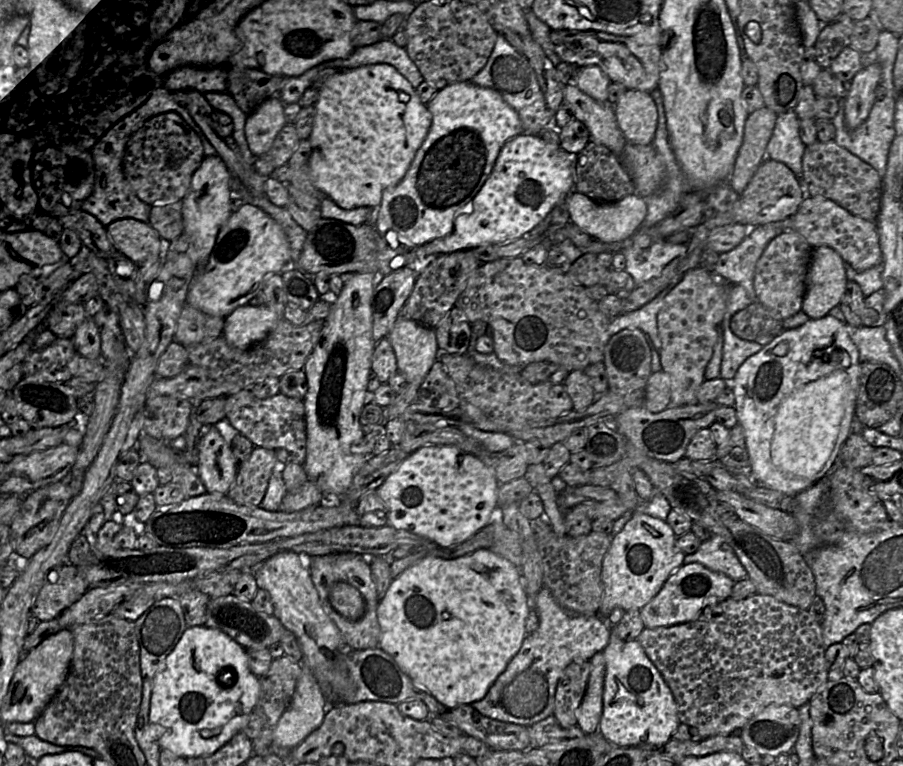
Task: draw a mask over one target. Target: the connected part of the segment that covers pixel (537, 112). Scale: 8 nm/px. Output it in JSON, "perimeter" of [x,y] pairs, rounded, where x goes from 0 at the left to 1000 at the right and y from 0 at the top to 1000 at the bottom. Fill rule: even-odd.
{"perimeter":[[[554,44],[536,89],[522,104],[525,110],[548,117],[574,149],[581,175],[595,176],[601,168],[617,167],[615,146],[605,136],[591,90],[580,70],[575,69]]]}

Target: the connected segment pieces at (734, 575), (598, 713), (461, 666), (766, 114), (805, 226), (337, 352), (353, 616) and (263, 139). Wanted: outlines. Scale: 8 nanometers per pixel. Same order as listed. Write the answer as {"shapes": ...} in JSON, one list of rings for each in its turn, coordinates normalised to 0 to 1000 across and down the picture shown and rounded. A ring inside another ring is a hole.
{"shapes":[[[[788,698],[787,704],[776,708],[770,722],[757,726],[756,735],[757,738],[775,735],[791,747],[808,753],[814,760],[828,753],[811,714],[796,698]]],[[[661,851],[653,860],[654,876],[648,906],[638,927],[639,946],[648,957],[663,954],[668,928],[668,899],[670,885],[670,860],[667,851]]],[[[529,717],[522,723],[505,730],[491,730],[474,725],[447,744],[441,753],[434,756],[429,773],[420,783],[417,792],[421,817],[419,845],[435,858],[444,876],[456,888],[458,896],[474,903],[492,922],[503,924],[514,919],[523,919],[533,914],[539,906],[544,894],[576,849],[583,832],[581,812],[586,798],[585,781],[578,766],[575,742],[543,717]]],[[[845,138],[829,149],[823,185],[818,195],[808,242],[819,253],[828,242],[842,214],[848,206],[848,193],[858,166],[862,149]]],[[[913,257],[891,258],[873,291],[900,324],[921,324],[949,354],[959,354],[977,345],[978,333],[970,290],[947,282],[921,261]]],[[[383,356],[377,360],[381,369],[380,377],[359,418],[354,443],[337,479],[341,496],[337,520],[340,550],[337,612],[341,627],[348,629],[358,646],[374,648],[386,638],[393,619],[409,597],[392,593],[389,585],[403,569],[399,542],[412,484],[412,463],[417,450],[413,441],[411,394],[415,375],[426,359]]],[[[372,760],[368,765],[364,783],[369,794],[386,809],[395,811],[404,800],[404,783],[401,775],[383,760]]],[[[308,127],[292,131],[274,150],[271,178],[281,205],[297,200],[315,163],[315,134]]]]}

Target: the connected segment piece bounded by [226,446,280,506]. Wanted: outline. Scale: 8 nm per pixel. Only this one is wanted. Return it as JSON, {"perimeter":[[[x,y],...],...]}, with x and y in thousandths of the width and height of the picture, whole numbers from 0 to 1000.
{"perimeter":[[[281,584],[277,597],[265,607],[260,631],[251,648],[265,659],[287,661],[308,603],[303,586]]]}

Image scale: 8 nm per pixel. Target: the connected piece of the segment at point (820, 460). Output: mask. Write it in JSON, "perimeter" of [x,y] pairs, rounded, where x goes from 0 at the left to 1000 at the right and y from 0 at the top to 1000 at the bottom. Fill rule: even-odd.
{"perimeter":[[[916,411],[910,415],[897,416],[888,426],[879,430],[867,431],[843,458],[829,466],[817,482],[811,497],[804,497],[805,504],[813,512],[817,554],[825,565],[826,584],[831,598],[831,617],[842,633],[859,640],[872,648],[880,648],[916,621],[930,593],[938,572],[942,567],[942,552],[947,544],[949,513],[952,497],[952,469],[948,450],[941,437],[941,428],[927,415]]]}

